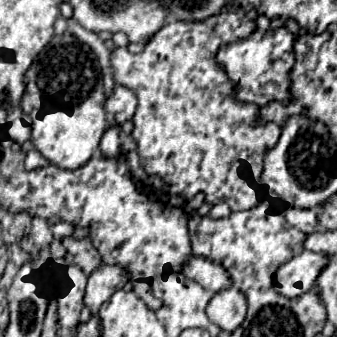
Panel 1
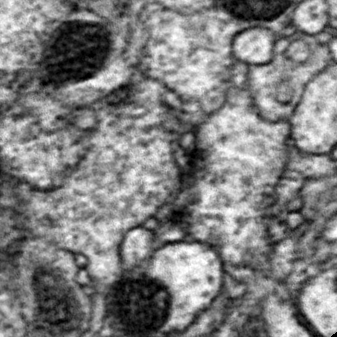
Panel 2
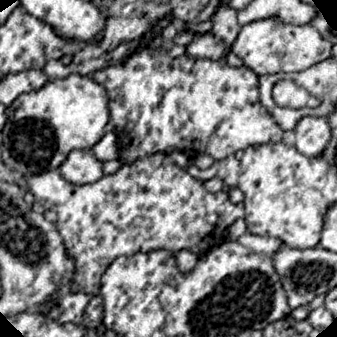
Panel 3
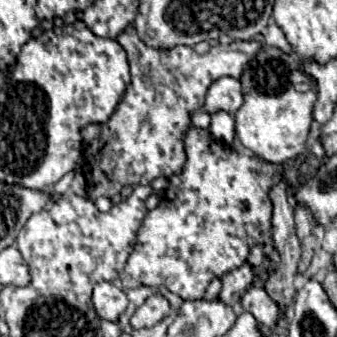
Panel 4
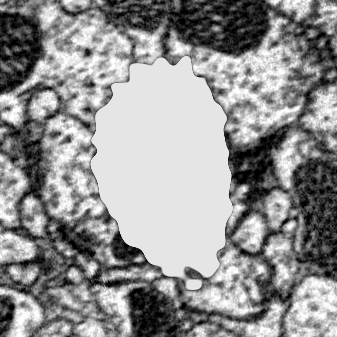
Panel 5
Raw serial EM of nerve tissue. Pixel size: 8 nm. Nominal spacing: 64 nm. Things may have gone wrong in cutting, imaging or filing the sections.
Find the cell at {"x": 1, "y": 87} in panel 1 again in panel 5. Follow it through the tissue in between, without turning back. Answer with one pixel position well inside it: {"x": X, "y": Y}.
{"x": 324, "y": 315}

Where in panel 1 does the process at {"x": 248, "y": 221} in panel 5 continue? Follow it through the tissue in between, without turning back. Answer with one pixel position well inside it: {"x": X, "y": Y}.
{"x": 121, "y": 104}

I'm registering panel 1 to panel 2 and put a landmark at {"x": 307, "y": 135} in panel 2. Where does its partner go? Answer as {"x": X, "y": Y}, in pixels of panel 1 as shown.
{"x": 123, "y": 305}

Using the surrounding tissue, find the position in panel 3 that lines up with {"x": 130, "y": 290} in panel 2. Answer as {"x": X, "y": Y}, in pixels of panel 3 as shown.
{"x": 42, "y": 159}

